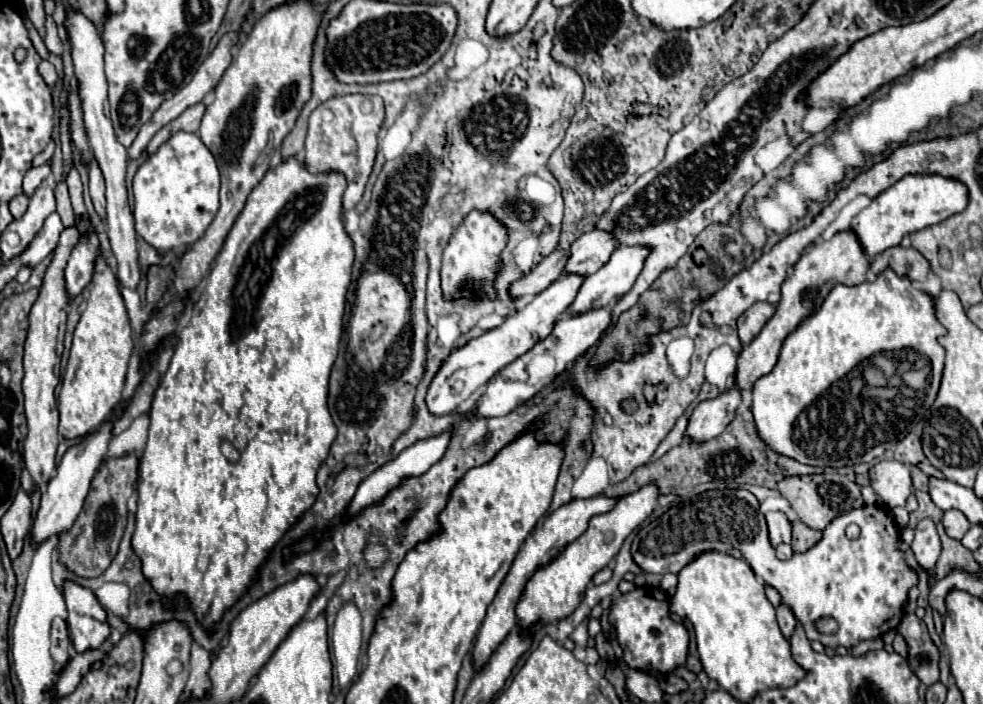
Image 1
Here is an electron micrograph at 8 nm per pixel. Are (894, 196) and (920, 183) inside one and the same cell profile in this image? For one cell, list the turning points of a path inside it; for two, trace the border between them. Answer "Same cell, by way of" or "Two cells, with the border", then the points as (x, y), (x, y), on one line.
Same cell, by way of (909, 193)

